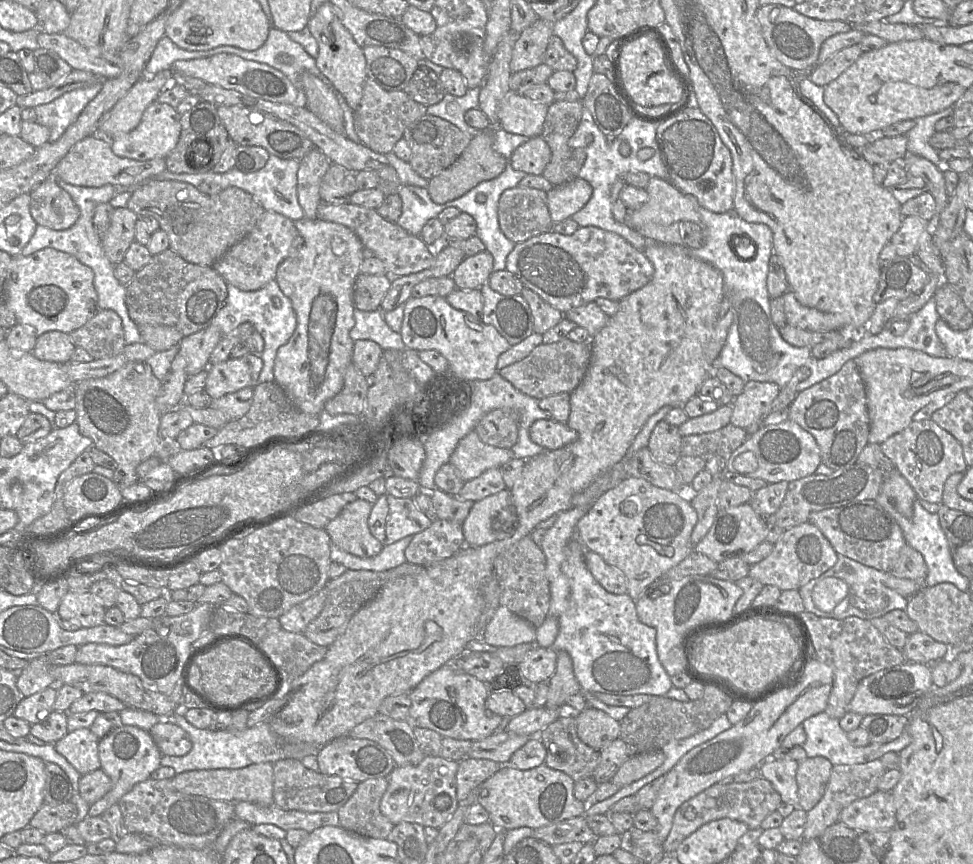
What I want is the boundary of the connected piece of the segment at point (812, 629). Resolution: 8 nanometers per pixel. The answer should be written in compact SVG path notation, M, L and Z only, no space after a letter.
M807 611L800 615L809 631L815 658L833 671L833 686L824 710L832 718L839 720L849 711L849 704L863 678L907 661L903 651L889 644L867 619L854 616L842 619L823 618Z

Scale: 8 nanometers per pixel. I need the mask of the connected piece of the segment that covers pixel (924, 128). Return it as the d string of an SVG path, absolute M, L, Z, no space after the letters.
M953 106L915 119L913 128L906 133L908 139L907 152L922 156L937 166L942 167L942 161L938 155L938 151L930 145L929 139L936 132L936 122L950 115L953 115Z

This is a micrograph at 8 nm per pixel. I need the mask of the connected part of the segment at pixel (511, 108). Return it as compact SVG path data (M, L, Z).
M510 91L499 109L499 128L506 132L527 136L541 136L548 105Z

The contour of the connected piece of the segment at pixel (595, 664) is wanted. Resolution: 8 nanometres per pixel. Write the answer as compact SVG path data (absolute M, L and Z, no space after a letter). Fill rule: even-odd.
M571 539L561 548L561 554L553 554L553 549L547 547L545 552L545 574L550 589L550 608L548 617L557 619L558 635L552 644L556 652L567 652L573 663L574 675L586 696L589 706L602 710L613 719L620 721L630 708L609 706L598 700L593 693L608 693L615 695L650 694L665 696L673 687L670 675L659 660L656 646L656 629L643 624L637 615L635 601L626 593L615 595L607 592L599 585L586 567L584 558L586 549L578 539Z

